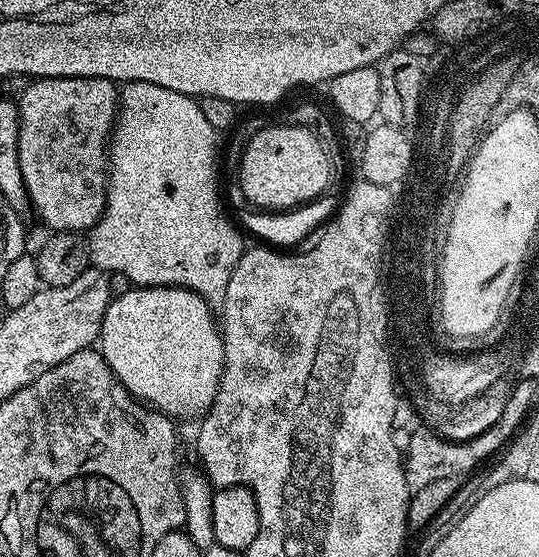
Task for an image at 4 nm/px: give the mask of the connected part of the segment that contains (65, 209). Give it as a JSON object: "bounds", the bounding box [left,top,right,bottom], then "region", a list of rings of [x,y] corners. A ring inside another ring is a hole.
{"bounds":[16,77,119,234],"region":[[[38,77],[30,80],[29,85],[21,93],[21,101],[16,102],[17,114],[19,115],[19,171],[23,171],[23,183],[25,184],[25,190],[29,196],[29,203],[32,212],[37,212],[37,217],[43,224],[49,228],[49,231],[56,231],[58,233],[80,233],[84,234],[86,231],[92,230],[101,216],[105,214],[105,196],[109,190],[109,142],[111,140],[111,134],[113,132],[114,124],[117,120],[117,110],[119,108],[119,85],[118,82],[109,81],[106,77]]]}

